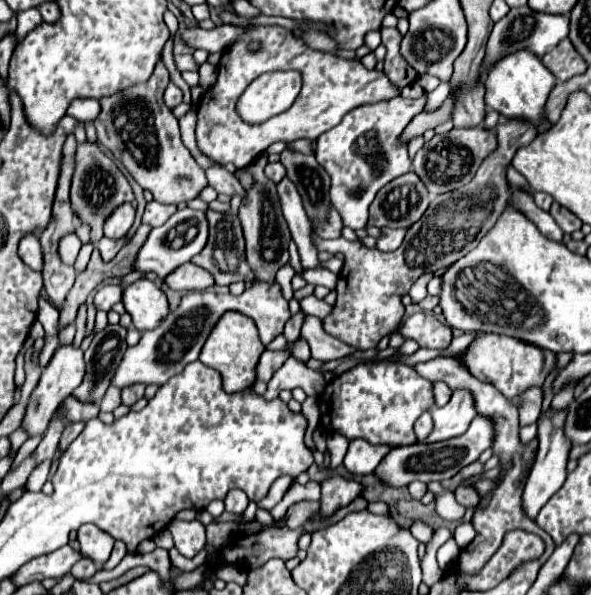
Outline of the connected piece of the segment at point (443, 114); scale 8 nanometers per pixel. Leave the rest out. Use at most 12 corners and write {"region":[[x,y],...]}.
{"region":[[454,98],[438,112],[422,112],[408,124],[402,140],[412,140],[450,118]]}

